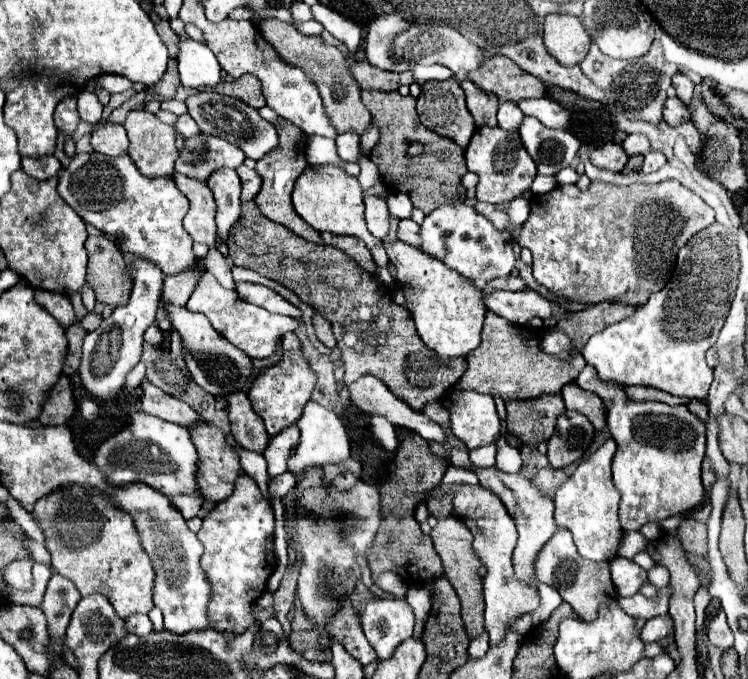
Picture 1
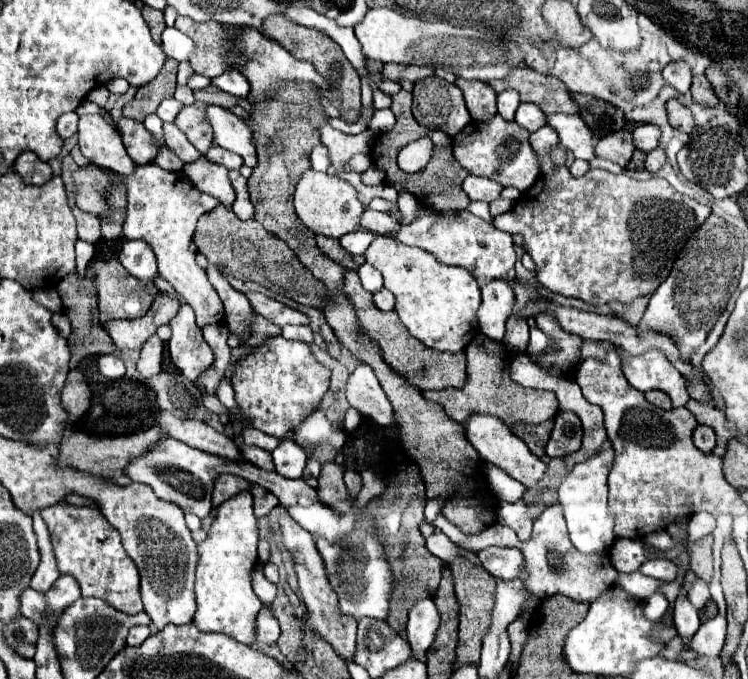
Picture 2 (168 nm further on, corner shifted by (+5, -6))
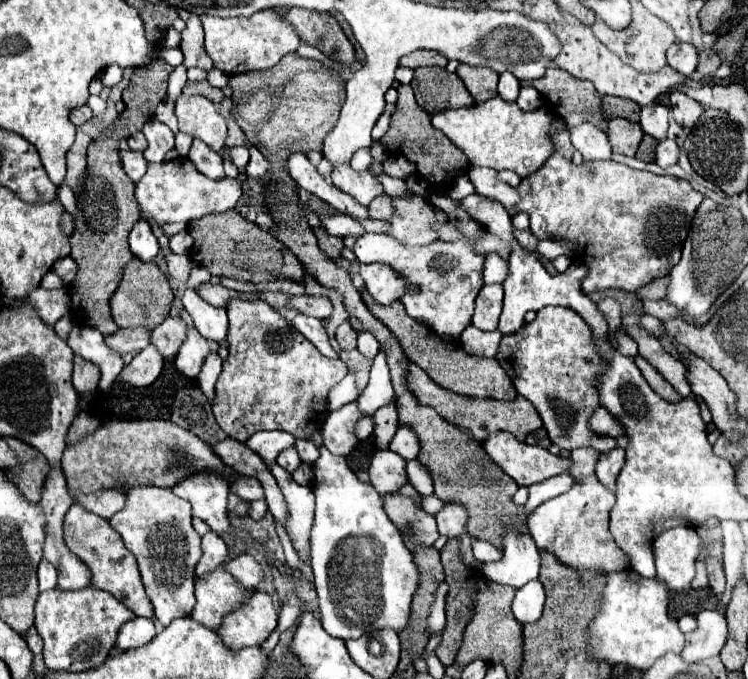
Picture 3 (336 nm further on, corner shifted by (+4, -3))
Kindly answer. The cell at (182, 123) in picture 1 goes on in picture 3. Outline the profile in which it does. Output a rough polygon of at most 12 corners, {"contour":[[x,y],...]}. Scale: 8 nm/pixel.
{"contour":[[179,95],[179,131],[221,151],[225,119],[205,97]]}

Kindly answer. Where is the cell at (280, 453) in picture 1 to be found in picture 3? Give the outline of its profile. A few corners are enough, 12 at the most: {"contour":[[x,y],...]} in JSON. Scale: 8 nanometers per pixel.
{"contour":[[295,447],[283,449],[277,459],[281,467],[293,473],[299,465]]}

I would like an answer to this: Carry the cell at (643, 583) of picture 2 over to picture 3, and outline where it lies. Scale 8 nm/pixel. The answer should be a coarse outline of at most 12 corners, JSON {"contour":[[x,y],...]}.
{"contour":[[673,527],[653,541],[657,581],[687,593],[701,539]]}

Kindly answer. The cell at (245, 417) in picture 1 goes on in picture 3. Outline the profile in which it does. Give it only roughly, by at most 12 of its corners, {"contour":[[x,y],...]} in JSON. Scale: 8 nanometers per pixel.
{"contour":[[277,463],[271,475],[289,505],[287,533],[309,561],[313,491]]}

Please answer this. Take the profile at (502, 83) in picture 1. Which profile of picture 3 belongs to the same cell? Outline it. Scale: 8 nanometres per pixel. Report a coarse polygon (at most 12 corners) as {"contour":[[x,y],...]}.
{"contour":[[549,67],[535,87],[567,127],[607,129],[601,97],[589,81]]}

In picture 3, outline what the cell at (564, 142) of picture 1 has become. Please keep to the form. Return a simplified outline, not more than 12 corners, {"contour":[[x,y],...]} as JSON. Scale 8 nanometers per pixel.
{"contour":[[523,87],[517,105],[521,111],[537,111],[541,95]]}

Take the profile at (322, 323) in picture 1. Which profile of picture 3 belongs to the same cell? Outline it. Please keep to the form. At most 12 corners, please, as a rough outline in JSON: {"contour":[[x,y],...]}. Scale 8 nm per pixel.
{"contour":[[349,321],[339,325],[335,339],[341,349],[355,349],[357,331]]}

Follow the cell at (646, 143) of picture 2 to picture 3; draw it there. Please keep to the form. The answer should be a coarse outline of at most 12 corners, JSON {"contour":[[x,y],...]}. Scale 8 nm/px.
{"contour":[[659,103],[641,109],[643,133],[665,139],[669,109]]}

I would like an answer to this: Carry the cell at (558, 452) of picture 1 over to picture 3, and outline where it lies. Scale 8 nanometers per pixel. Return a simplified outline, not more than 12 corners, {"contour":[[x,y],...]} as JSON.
{"contour":[[543,307],[503,337],[497,361],[539,411],[553,445],[597,439],[603,371],[591,329]]}

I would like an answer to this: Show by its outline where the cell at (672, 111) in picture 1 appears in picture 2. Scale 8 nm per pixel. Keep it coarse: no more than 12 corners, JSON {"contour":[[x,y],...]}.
{"contour":[[668,100],[668,120],[680,132],[692,132],[694,118],[680,100]]}

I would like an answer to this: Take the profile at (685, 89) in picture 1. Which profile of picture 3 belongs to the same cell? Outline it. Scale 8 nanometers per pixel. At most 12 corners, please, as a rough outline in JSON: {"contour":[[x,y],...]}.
{"contour":[[675,43],[667,51],[667,63],[691,77],[697,67],[697,49]]}

